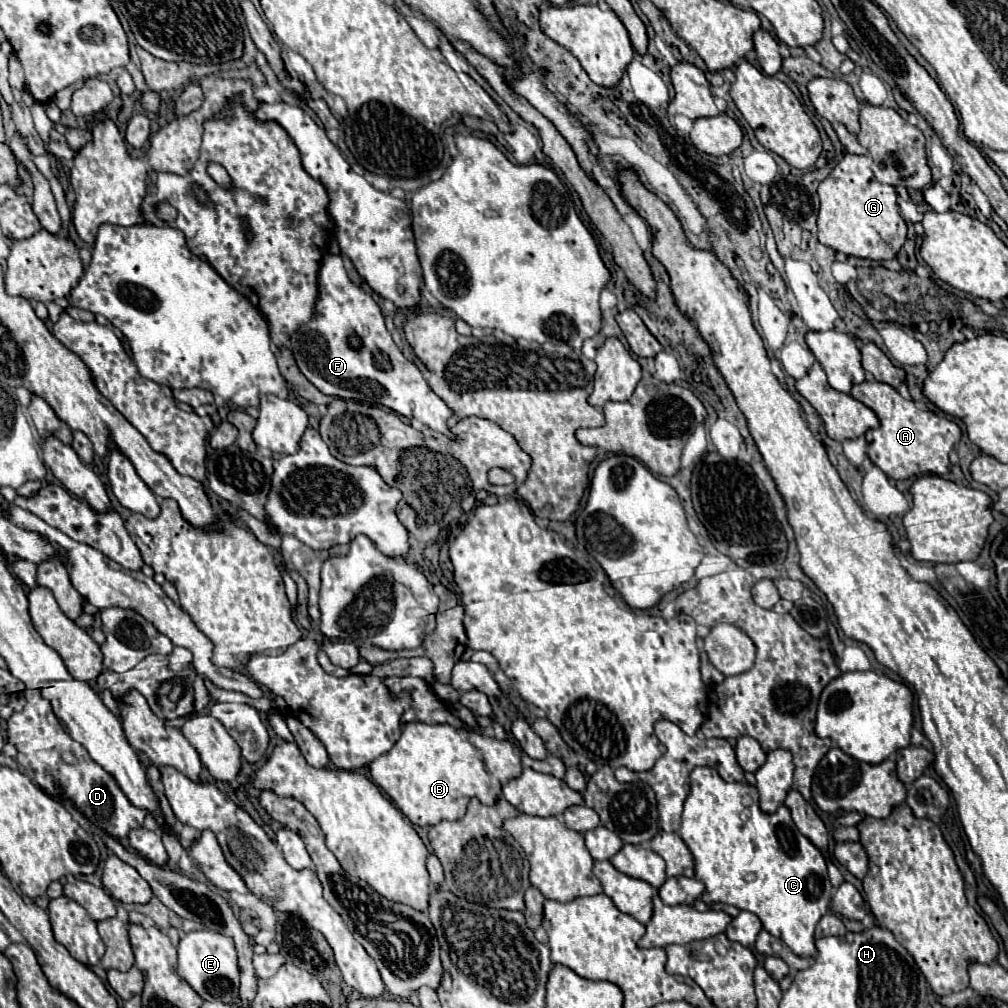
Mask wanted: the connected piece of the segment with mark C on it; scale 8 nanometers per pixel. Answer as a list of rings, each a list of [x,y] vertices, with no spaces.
[[[699,766],[691,772],[691,794],[685,800],[679,836],[695,858],[695,878],[705,884],[705,892],[701,894],[703,902],[723,902],[739,910],[749,910],[759,916],[767,932],[781,938],[797,956],[813,956],[813,932],[829,908],[833,886],[829,882],[823,852],[797,830],[787,806],[779,806],[777,812],[767,814],[759,808],[755,786],[747,782],[725,782],[717,770]]]

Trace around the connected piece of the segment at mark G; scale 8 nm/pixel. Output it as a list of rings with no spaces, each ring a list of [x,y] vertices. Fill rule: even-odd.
[[[845,154],[833,172],[819,184],[819,242],[847,256],[867,260],[893,260],[905,244],[907,224],[899,214],[893,186],[875,180],[871,156]]]

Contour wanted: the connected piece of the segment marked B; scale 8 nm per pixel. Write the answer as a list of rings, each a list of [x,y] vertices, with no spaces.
[[[409,722],[403,726],[399,742],[383,756],[375,758],[371,764],[371,778],[381,786],[395,806],[417,826],[433,826],[441,820],[457,820],[467,812],[471,798],[479,798],[483,804],[493,806],[501,798],[501,790],[513,778],[521,774],[521,746],[515,740],[497,740],[465,728],[455,728],[449,724],[425,724]]]

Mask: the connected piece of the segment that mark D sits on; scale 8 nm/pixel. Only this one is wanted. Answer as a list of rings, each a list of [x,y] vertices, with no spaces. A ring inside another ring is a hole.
[[[25,690],[23,696],[27,698],[25,708],[21,712],[15,712],[7,720],[7,742],[15,744],[19,750],[17,754],[19,770],[23,774],[29,774],[29,778],[33,778],[33,782],[37,782],[39,786],[45,786],[45,790],[53,790],[57,798],[59,798],[59,788],[55,786],[55,780],[59,780],[65,790],[65,796],[69,796],[93,824],[97,824],[113,838],[125,838],[131,828],[143,826],[143,820],[149,812],[133,806],[123,794],[123,790],[117,786],[115,778],[97,762],[93,762],[89,752],[63,730],[61,722],[55,718],[51,710],[51,704],[39,698],[39,690]],[[67,736],[69,744],[55,744],[55,742],[65,742]],[[65,752],[69,752],[71,758],[65,758],[63,756]]]

